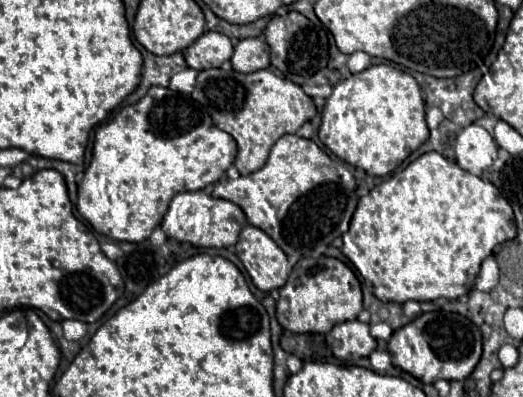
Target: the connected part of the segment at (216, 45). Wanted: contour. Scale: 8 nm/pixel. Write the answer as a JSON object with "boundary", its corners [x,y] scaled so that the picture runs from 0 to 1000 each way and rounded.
{"boundary":[[[392,81],[350,131],[354,156],[369,176],[419,171],[430,151],[446,141],[442,101],[419,81]]]}

